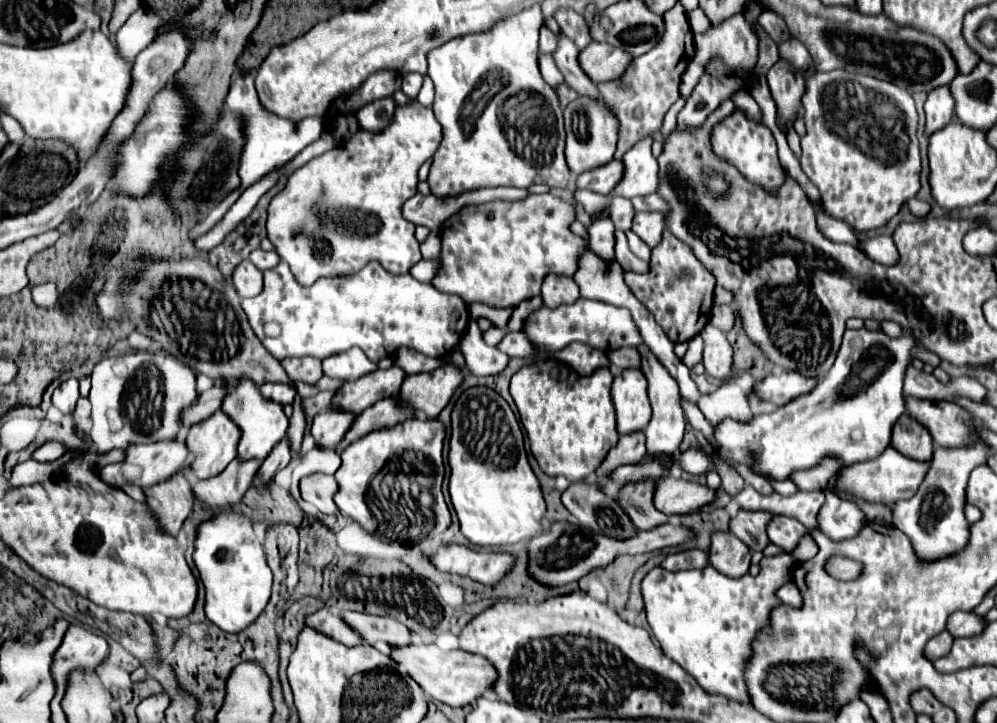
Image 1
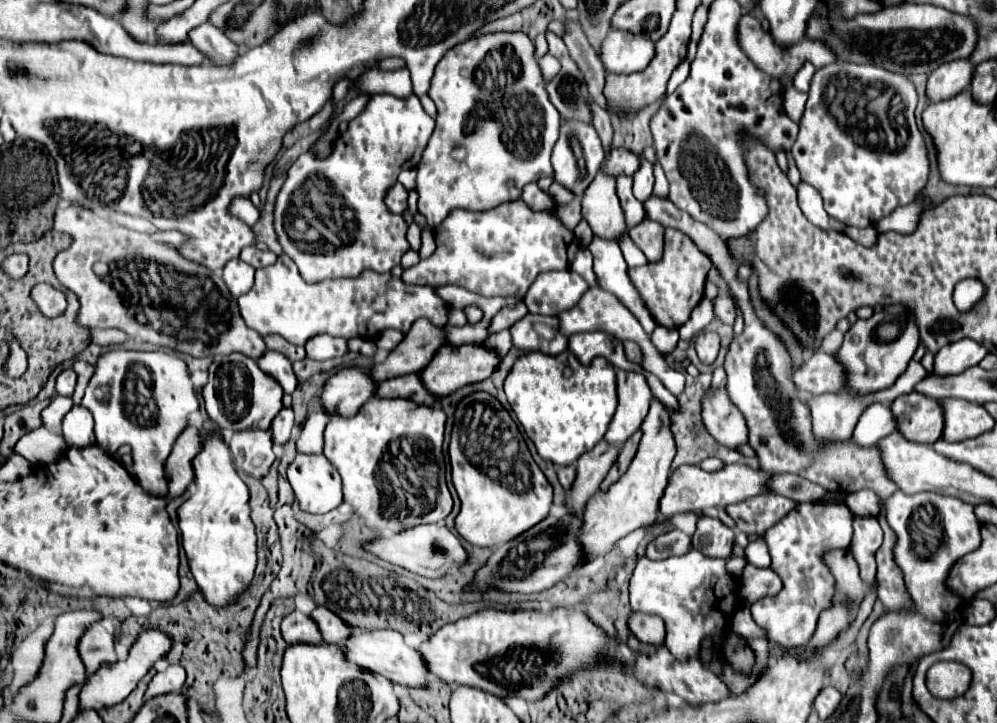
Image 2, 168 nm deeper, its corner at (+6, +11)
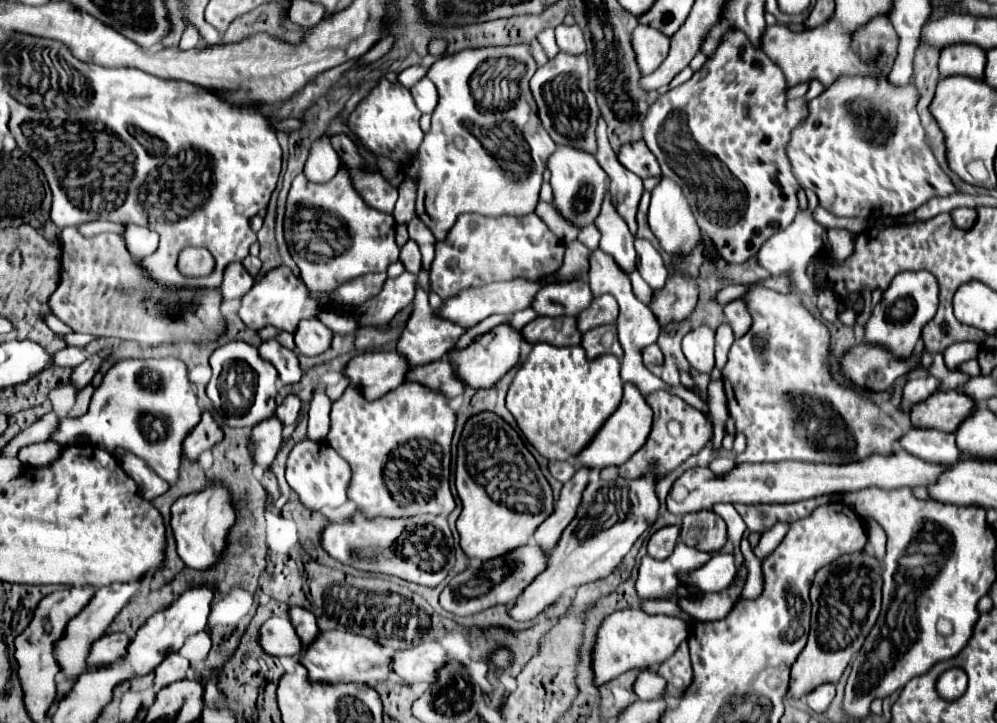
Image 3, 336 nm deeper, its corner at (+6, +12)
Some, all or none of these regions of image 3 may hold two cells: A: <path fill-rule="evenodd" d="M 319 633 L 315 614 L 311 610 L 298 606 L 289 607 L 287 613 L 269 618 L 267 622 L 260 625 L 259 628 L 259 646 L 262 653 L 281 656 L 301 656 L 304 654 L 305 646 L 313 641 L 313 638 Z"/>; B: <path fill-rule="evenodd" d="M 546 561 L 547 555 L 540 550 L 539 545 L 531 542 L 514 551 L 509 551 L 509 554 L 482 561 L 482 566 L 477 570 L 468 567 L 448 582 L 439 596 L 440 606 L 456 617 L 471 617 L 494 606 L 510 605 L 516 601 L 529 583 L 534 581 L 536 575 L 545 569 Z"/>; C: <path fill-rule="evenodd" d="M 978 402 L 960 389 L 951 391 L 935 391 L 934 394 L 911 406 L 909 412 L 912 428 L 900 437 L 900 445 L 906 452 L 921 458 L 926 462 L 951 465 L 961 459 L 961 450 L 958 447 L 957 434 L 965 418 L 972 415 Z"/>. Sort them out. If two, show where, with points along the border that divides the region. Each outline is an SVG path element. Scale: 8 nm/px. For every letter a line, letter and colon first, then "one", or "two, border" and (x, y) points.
A: two, border (287, 613), (293, 630), (304, 646)
B: one
C: two, border (912, 425), (917, 427), (935, 427), (956, 434)

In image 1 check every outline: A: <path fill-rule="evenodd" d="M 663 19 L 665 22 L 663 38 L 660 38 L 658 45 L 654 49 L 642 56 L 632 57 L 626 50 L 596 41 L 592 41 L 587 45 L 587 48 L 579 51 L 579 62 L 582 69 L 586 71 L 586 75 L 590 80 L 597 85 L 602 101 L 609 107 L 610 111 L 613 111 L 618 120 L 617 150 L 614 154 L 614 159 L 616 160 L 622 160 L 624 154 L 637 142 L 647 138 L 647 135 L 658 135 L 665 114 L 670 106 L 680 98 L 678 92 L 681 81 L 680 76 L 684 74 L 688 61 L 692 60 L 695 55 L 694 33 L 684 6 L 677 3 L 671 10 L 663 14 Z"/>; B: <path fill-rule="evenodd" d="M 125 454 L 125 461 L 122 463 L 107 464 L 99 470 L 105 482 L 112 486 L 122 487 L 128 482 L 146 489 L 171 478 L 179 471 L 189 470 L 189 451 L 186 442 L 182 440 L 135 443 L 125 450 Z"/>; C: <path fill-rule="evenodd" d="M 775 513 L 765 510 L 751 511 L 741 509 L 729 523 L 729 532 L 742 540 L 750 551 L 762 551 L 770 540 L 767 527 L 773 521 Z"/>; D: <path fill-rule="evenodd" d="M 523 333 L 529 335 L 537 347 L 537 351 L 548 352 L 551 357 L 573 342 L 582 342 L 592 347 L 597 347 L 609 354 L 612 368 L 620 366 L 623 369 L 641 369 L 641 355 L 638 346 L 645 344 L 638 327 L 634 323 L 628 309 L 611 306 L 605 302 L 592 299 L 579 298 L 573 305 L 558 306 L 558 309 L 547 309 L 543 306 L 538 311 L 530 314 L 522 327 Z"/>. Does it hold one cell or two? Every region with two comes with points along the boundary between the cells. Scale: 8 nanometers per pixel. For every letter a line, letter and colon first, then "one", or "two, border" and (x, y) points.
A: two, border (634, 57), (632, 63), (620, 77), (601, 81), (597, 85)
B: one
C: one
D: two, border (637, 349), (625, 345), (607, 351)

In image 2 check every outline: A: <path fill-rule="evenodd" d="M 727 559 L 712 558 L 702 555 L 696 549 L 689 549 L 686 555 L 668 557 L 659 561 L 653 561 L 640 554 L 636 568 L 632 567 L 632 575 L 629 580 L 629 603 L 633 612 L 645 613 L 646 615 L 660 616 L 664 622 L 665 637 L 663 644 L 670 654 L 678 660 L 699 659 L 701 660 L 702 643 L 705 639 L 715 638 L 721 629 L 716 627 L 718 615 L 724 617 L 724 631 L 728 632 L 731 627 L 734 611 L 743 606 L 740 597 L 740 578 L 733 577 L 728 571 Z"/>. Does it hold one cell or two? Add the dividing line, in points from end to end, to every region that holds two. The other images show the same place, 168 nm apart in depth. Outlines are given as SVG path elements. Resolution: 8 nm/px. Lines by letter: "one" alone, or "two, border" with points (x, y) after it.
A: one

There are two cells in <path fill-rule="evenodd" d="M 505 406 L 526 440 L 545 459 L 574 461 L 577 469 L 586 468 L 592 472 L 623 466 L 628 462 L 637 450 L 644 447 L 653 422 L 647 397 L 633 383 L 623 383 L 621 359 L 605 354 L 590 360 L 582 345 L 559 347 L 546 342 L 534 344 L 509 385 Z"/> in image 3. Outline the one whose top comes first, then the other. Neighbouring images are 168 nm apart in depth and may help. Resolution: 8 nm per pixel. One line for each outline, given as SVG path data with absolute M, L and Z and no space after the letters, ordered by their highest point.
M536 343L530 354L522 359L505 396L505 406L516 421L523 436L545 459L574 461L577 454L595 438L608 417L615 412L623 398L621 359L605 354L588 359L582 345L559 347L550 343Z
M623 383L623 398L615 412L608 417L595 438L576 455L574 462L577 469L586 468L593 471L602 471L608 467L623 466L628 459L644 447L650 434L653 422L653 413L647 403L647 397L637 390L633 383Z

